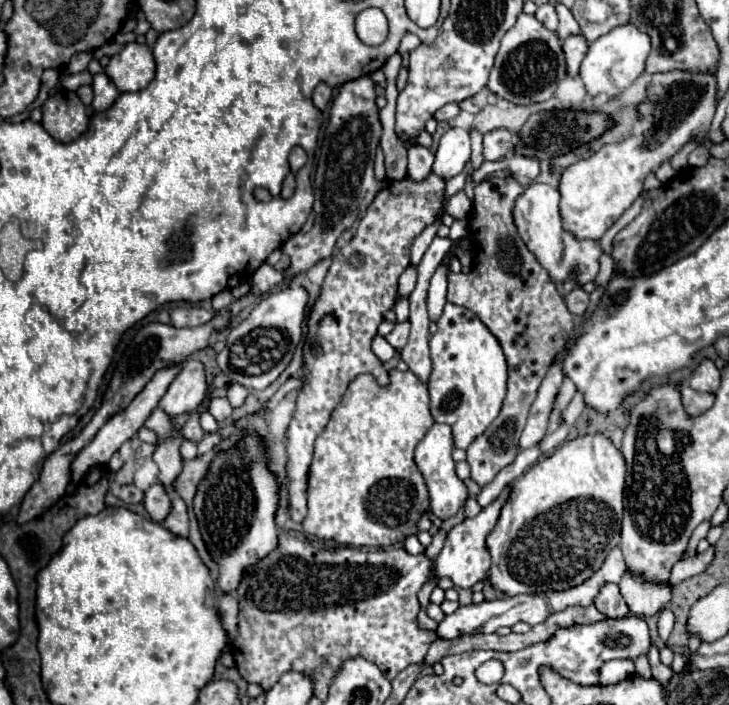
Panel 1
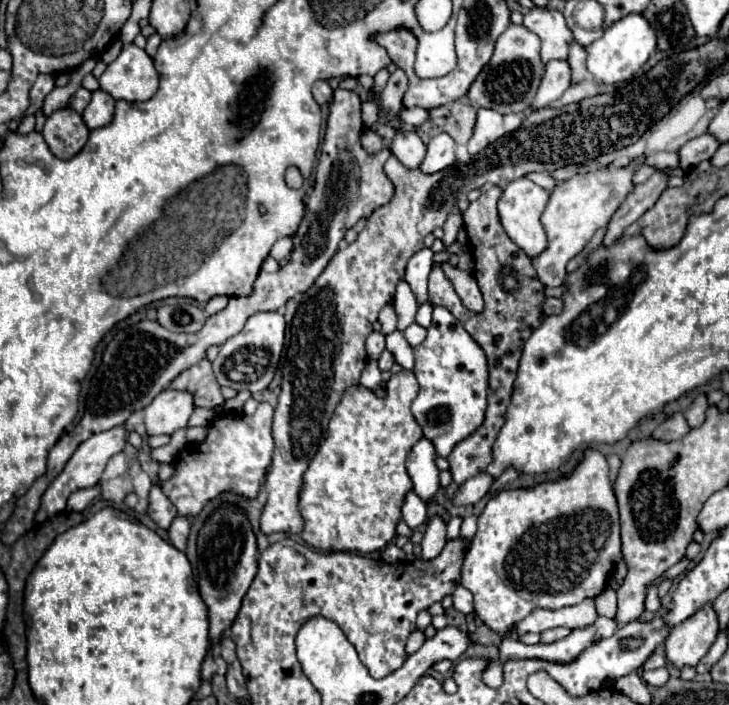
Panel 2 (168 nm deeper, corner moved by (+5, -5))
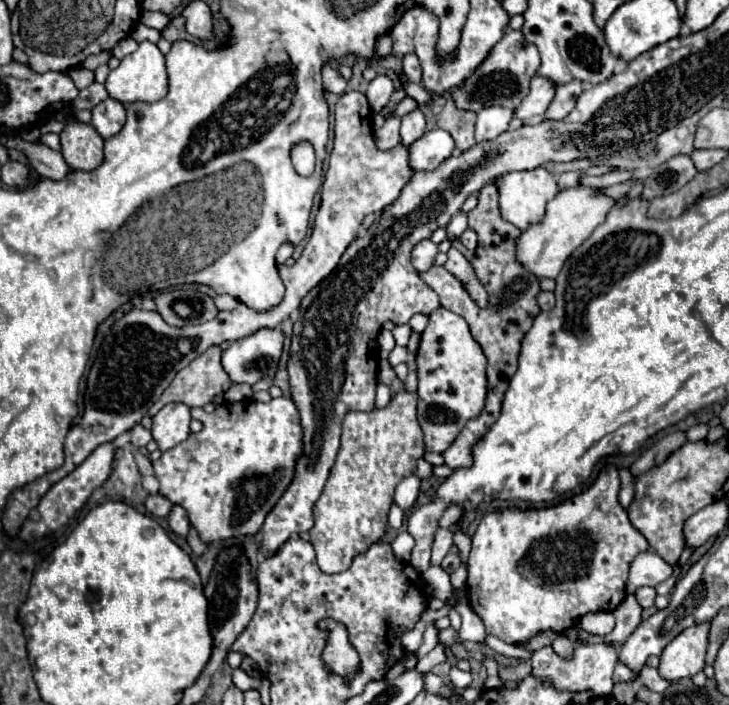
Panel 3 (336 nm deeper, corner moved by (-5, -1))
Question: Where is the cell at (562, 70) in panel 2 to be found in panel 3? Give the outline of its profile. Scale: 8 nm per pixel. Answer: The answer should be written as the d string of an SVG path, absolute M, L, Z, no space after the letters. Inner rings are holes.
M535 77L531 81L531 93L527 99L521 103L521 107L515 111L519 119L531 119L531 117L541 117L549 109L553 97L557 91L557 83L545 77Z

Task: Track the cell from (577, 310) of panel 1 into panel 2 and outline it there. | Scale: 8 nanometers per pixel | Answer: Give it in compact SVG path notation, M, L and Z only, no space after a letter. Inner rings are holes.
M547 297L541 305L543 315L557 315L557 313L561 313L561 309L563 309L563 303L561 303L561 299L555 299L555 297Z

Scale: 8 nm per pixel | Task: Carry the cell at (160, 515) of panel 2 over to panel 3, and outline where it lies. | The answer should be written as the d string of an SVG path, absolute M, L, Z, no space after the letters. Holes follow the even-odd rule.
M173 505L167 521L169 521L169 527L171 527L177 535L181 535L181 537L187 535L187 531L189 531L189 519L187 519L187 511L185 511L181 505Z

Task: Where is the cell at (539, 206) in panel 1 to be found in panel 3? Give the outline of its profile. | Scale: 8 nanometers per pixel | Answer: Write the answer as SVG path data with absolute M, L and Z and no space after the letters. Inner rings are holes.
M537 167L531 171L513 171L503 175L499 185L499 207L501 207L501 215L505 221L513 223L515 227L519 227L521 231L529 229L531 225L537 225L543 221L545 217L545 205L547 201L551 201L557 193L559 187L553 181L553 177L547 173L545 167Z

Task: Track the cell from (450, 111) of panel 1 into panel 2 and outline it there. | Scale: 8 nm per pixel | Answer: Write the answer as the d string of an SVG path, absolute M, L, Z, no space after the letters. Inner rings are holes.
M403 107L401 109L401 113L399 113L399 119L401 119L401 123L405 123L405 125L421 125L423 121L427 121L429 119L429 115L427 115L427 111L425 109L421 109L421 107Z

